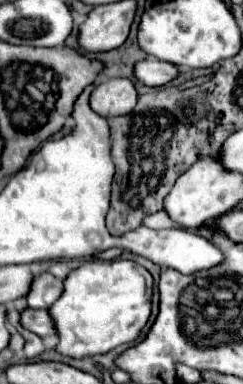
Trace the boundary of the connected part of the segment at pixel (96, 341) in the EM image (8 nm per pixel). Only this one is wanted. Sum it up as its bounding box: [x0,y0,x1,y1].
[22,260,154,358]

